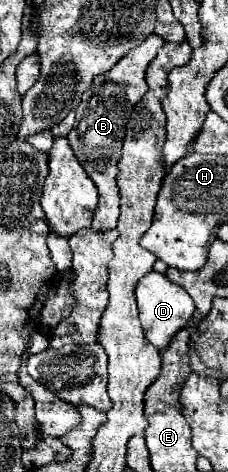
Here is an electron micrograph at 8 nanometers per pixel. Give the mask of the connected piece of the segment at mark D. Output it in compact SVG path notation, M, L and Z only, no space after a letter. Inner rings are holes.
M150 271L148 275L144 275L138 281L138 285L136 285L136 301L138 301L138 309L140 309L140 321L142 321L142 327L144 327L144 335L158 349L164 349L170 343L170 339L182 327L186 327L188 319L196 311L190 295L180 285L172 283L170 279L166 279L164 273L156 273L156 271Z

